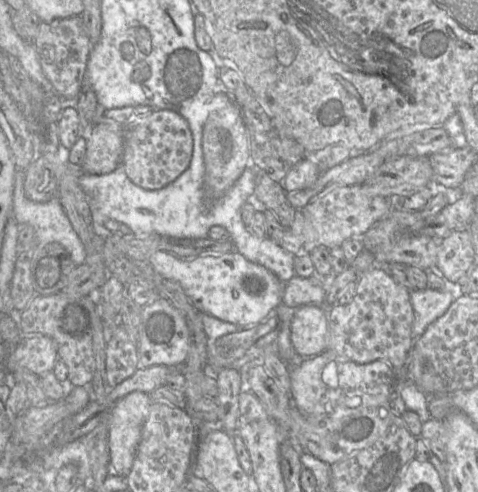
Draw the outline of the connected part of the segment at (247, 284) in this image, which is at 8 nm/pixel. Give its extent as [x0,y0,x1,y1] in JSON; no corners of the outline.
[149,251,282,329]

